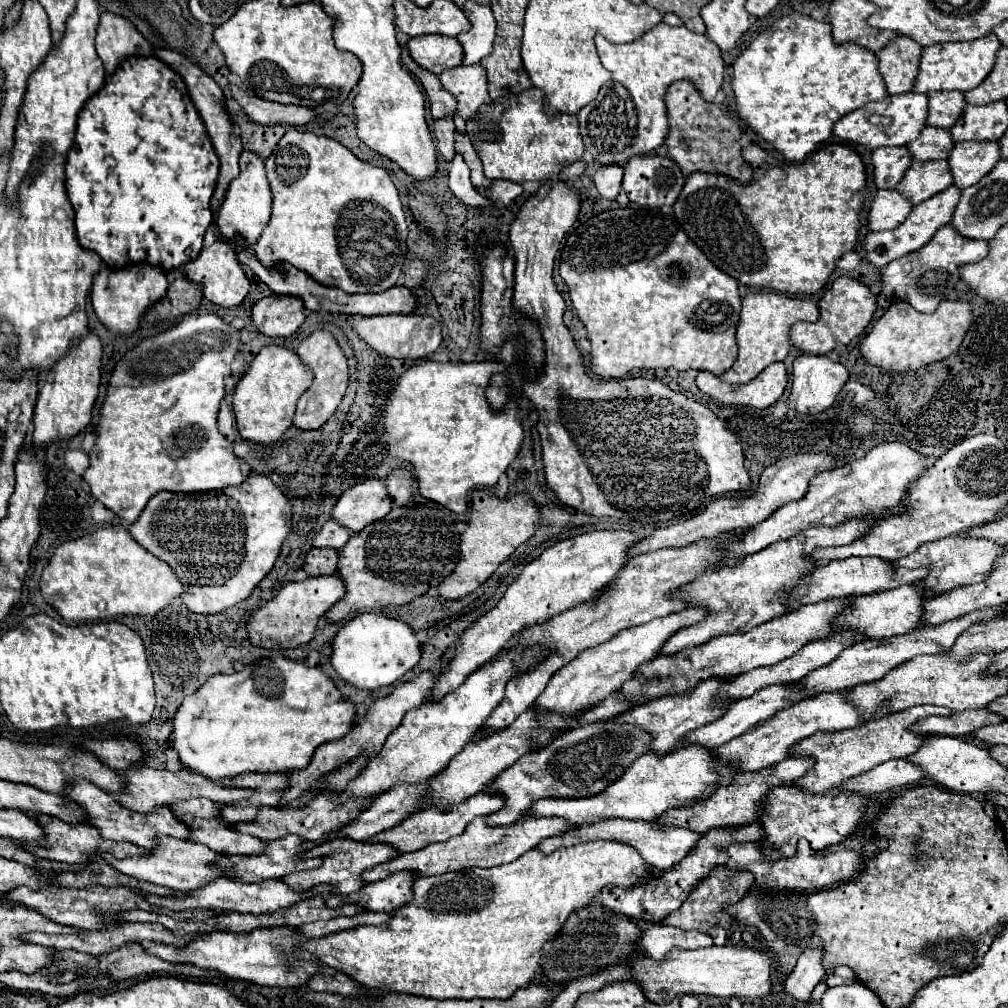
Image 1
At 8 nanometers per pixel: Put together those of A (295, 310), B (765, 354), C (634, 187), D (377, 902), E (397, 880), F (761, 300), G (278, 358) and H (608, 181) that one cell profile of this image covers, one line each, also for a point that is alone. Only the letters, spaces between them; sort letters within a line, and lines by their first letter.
A
B F
C
D E
G
H

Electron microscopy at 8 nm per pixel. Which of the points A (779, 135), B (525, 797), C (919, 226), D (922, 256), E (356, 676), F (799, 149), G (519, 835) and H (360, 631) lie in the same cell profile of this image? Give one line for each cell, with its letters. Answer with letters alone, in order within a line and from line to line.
A F
B
C
D
E H
G

